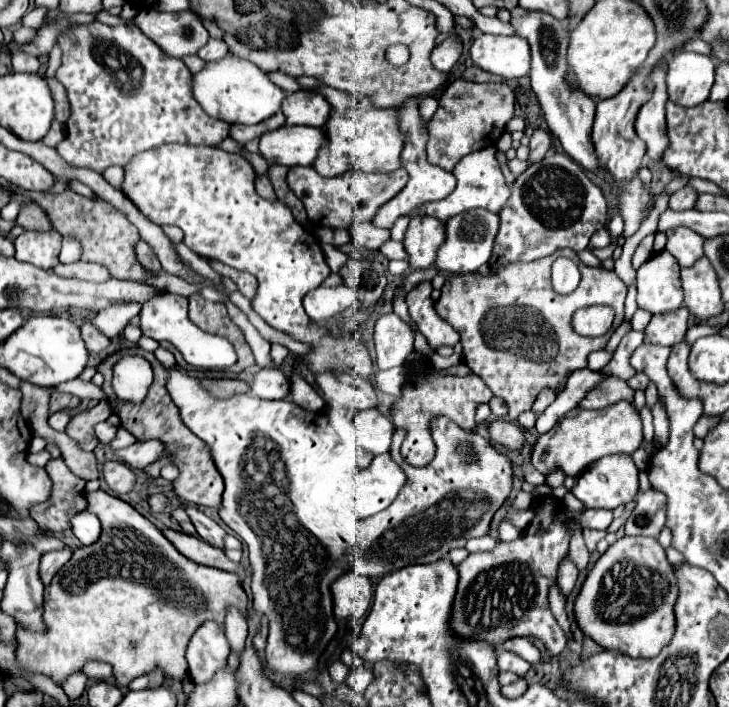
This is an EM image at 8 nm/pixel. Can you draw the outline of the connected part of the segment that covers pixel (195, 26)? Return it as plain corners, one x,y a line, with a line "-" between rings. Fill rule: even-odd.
141,10
131,20
145,36
149,36
163,52
175,58
187,54
197,54
201,46
207,44
209,34
201,18
189,10
183,12
159,12
159,10

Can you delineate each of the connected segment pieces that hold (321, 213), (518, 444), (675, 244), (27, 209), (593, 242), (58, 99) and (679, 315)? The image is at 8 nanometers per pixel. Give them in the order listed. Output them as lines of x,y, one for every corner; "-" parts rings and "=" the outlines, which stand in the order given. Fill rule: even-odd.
295,166
287,172
287,184
293,194
303,202
307,216
317,226
327,228
349,228
353,222
371,222
379,206
389,202
407,184
409,174
405,168
393,170
391,174
369,174
361,170
349,170
345,174
323,178
311,166
=
495,420
489,424
489,434
491,434
491,440
495,444
501,444
505,446
507,452
515,452
515,450
521,450
523,448
523,442
525,442
525,436
523,436
523,430
513,424
513,422
505,422
505,420
=
679,226
673,230
667,230
667,246
665,250
671,252
681,266
693,266
697,258
703,256
703,238
699,234
693,234
693,230
=
25,202
19,210
19,215
16,220
17,224
24,227
25,230
51,230
51,222
45,216
45,212
41,212
39,206
35,206
33,202
=
605,228
597,230
597,234
593,234
589,242
590,249
604,248
610,244
609,232
=
53,76
47,78
47,84
51,88
51,96
53,96
53,102
55,102
55,118
59,122
67,122
67,118
69,118
69,100
67,100
63,84
=
681,306
681,310
671,310
669,314
657,314
645,328
645,342
673,346
685,338
687,326
689,310
685,310
685,306

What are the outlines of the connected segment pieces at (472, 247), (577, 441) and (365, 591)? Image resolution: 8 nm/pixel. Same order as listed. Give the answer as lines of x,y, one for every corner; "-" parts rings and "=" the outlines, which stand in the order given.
467,210
447,220
445,224
445,242
437,250
435,266
439,272
445,274
471,274
477,272
483,264
489,262
493,240
497,236
499,228
499,216
489,210
=
617,402
613,406
607,406
603,410
581,410
575,408
569,414
565,414
557,426
549,430
547,434
539,436
533,452
531,452
531,464
541,474
551,474
557,468
563,470
565,476
579,476
589,464
597,462
603,456
611,454
633,454
643,442
643,428
639,412
629,402
=
353,570
341,574
337,582
333,582
333,612
337,618
361,618
373,598
373,586
367,576
353,574

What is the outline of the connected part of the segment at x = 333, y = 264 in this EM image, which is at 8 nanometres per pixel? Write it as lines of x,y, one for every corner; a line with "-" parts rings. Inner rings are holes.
323,244
323,254
325,254
325,260
327,260
331,272
339,272
341,266
347,262
347,254
341,252
341,250
337,250
331,244

